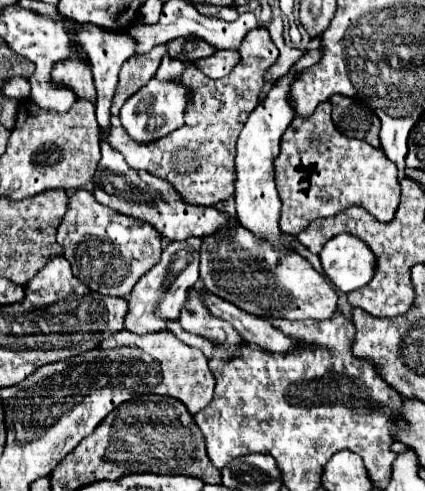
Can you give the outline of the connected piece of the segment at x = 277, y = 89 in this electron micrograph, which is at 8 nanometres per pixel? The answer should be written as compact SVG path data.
M287 73L279 79L279 83L275 83L271 87L271 91L267 93L267 97L253 109L253 113L249 115L239 141L237 141L237 157L235 157L235 207L237 207L237 219L243 227L251 229L253 235L263 237L267 241L271 241L275 247L279 249L291 249L291 245L287 245L281 239L281 231L279 231L279 211L281 211L281 201L275 189L275 181L273 181L273 161L279 155L279 141L281 141L281 133L289 127L289 123L293 121L293 109L289 103L289 85L291 81L299 77L299 73Z

